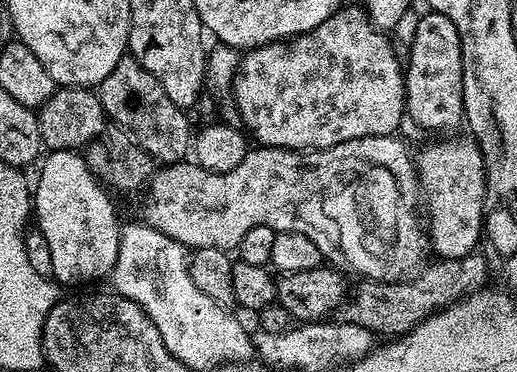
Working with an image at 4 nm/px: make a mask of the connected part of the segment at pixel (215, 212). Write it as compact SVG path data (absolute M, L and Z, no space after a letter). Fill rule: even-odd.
M397 135L347 139L347 143L335 143L335 147L308 151L253 147L235 171L226 173L212 173L188 160L178 161L176 165L165 165L154 172L143 193L145 206L141 213L145 217L142 218L144 224L175 239L189 251L203 247L236 250L239 239L243 239L251 227L298 233L311 239L311 243L319 247L322 258L338 271L361 277L357 279L399 281L408 278L426 260L425 252L428 254L431 249L423 220L417 162L408 148L410 146Z

